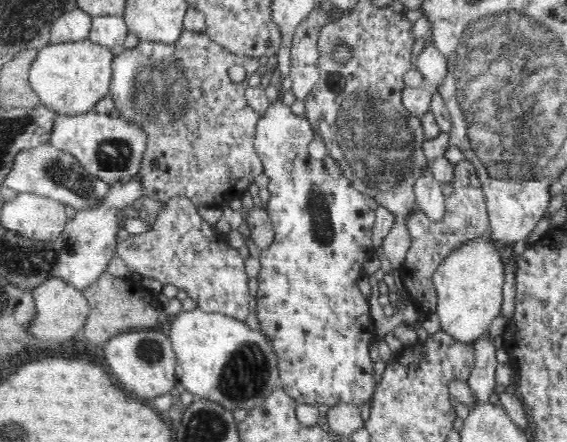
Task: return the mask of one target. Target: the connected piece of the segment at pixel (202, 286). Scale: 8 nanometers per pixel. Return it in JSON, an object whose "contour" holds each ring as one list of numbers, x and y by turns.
{"contour":[[179,194,177,198,171,197,149,230,129,235,118,243,116,254,129,266,129,271,137,272,137,276,173,284,189,292,189,297,199,304,202,312,222,313,245,321,251,309,250,278,238,249,231,248,225,240,224,234,217,234,213,226,201,220,191,199]]}

